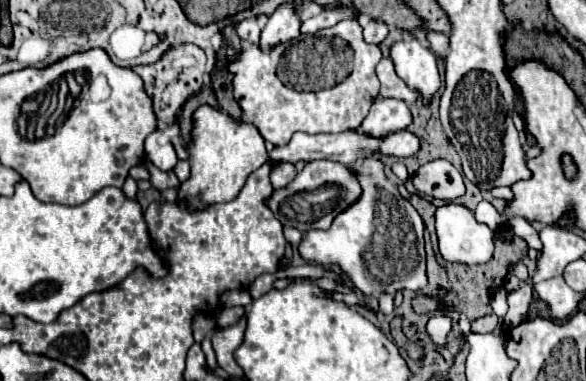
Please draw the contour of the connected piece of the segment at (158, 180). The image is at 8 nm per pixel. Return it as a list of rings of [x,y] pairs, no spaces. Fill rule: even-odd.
[[[145,161],[143,163],[145,167],[147,167],[147,171],[149,171],[149,175],[151,175],[151,185],[155,187],[155,189],[159,189],[159,191],[163,191],[163,189],[169,189],[169,187],[179,187],[179,179],[177,179],[177,175],[173,173],[173,171],[161,171],[161,169],[157,169],[151,161]]]

